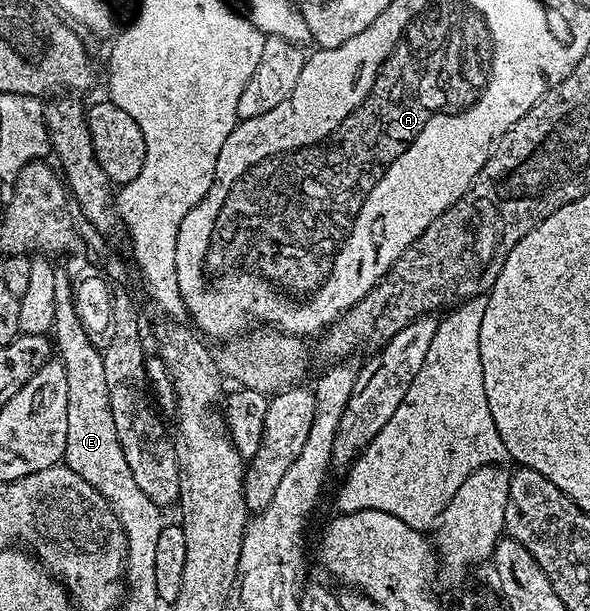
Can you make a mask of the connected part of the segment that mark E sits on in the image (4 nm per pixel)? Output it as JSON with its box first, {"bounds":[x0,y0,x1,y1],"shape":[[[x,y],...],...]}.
{"bounds":[52,274,163,537],"shape":[[[59,274],[56,278],[56,314],[52,340],[57,355],[67,370],[68,380],[68,436],[64,457],[65,467],[71,468],[84,482],[88,482],[112,506],[123,527],[138,526],[138,536],[149,537],[152,530],[163,527],[163,509],[148,498],[136,484],[132,471],[116,434],[116,425],[109,408],[107,383],[104,382],[103,353],[77,316],[71,277]]]}

